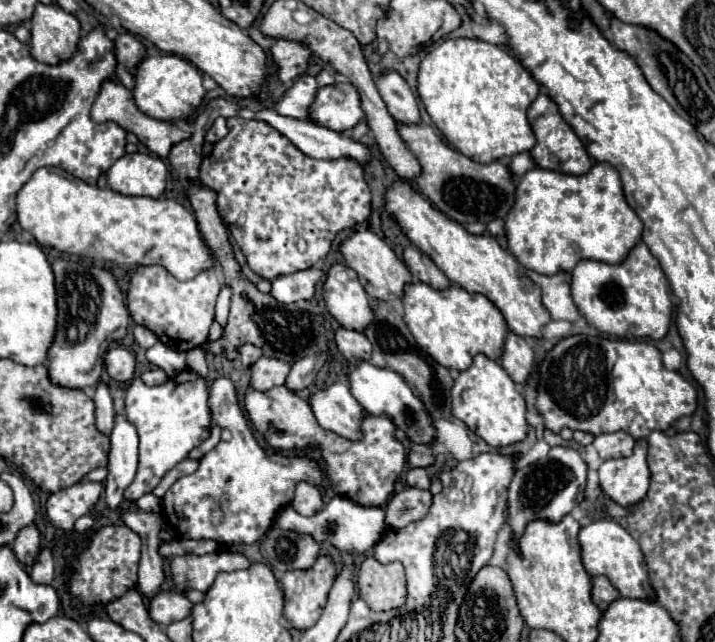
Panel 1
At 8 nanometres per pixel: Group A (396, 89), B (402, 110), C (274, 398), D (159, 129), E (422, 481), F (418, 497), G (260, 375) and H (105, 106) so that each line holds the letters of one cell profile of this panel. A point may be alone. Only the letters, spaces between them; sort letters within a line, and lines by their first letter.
A B
C
D H
E
F
G

